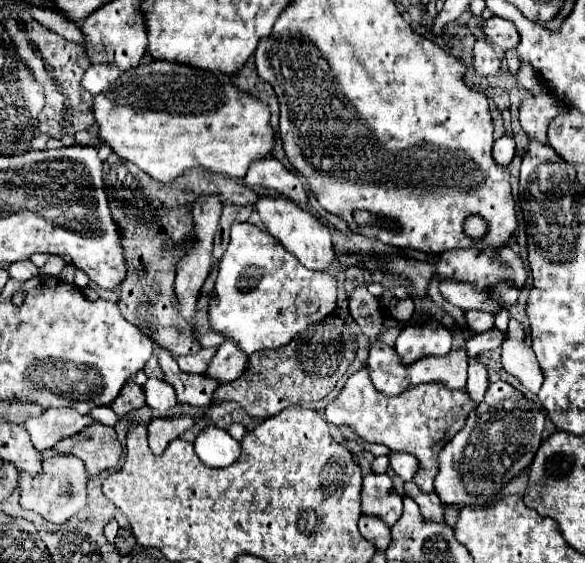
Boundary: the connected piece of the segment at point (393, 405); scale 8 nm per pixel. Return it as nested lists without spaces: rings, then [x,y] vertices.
[[[363,365],[353,373],[337,399],[327,405],[325,415],[333,425],[349,425],[357,435],[369,443],[383,443],[391,451],[409,453],[419,461],[419,469],[413,477],[417,487],[425,493],[433,491],[433,479],[439,471],[439,451],[447,441],[465,425],[471,411],[475,411],[475,401],[469,397],[467,389],[449,389],[439,381],[421,383],[405,389],[397,397],[385,395],[375,389],[367,367]]]

